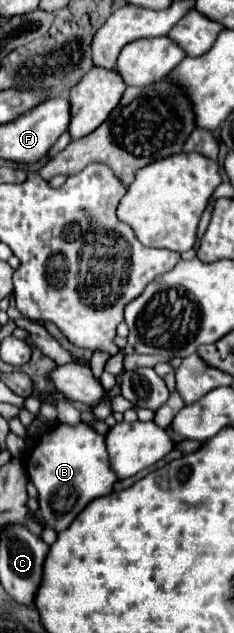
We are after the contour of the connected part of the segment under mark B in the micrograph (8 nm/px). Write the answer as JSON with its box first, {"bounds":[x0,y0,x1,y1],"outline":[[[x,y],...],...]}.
{"bounds":[25,423,117,533],"outline":[[[85,423],[53,425],[29,449],[29,455],[25,457],[25,469],[29,481],[39,491],[41,515],[57,533],[67,529],[89,501],[97,499],[99,495],[113,493],[117,483],[115,473],[111,473],[111,465],[107,465],[105,437]]]}

